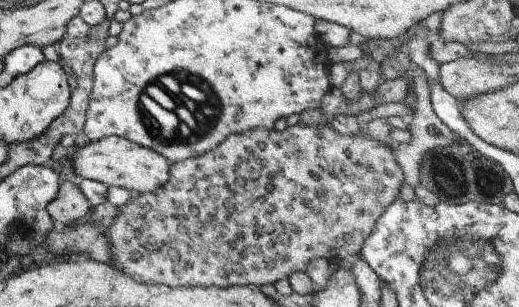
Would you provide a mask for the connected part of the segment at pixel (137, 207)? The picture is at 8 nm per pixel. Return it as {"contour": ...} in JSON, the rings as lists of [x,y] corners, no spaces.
{"contour":[[[294,124],[287,126],[282,131],[273,128],[256,128],[242,132],[242,134],[228,135],[214,150],[209,150],[192,156],[180,162],[170,164],[168,180],[152,190],[152,192],[132,194],[130,200],[124,206],[118,206],[117,213],[111,219],[104,222],[104,236],[108,240],[112,258],[106,262],[106,266],[128,274],[136,282],[146,284],[160,284],[168,288],[182,288],[193,286],[200,288],[228,288],[228,286],[264,286],[274,284],[282,278],[288,278],[294,272],[306,272],[306,266],[310,260],[324,258],[324,260],[336,261],[339,259],[353,259],[357,257],[364,240],[374,230],[376,220],[384,210],[398,200],[398,192],[403,182],[402,172],[396,163],[392,144],[387,146],[382,142],[363,134],[338,134],[331,125]]]}

